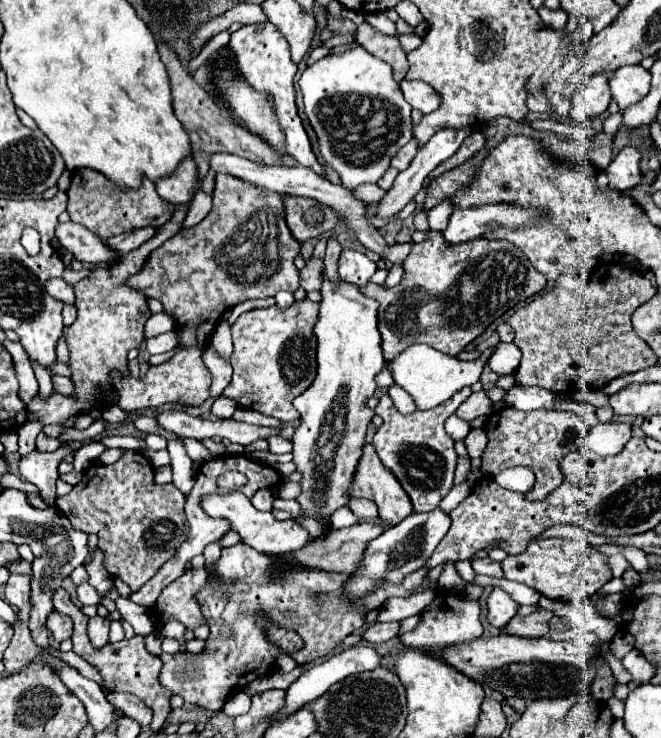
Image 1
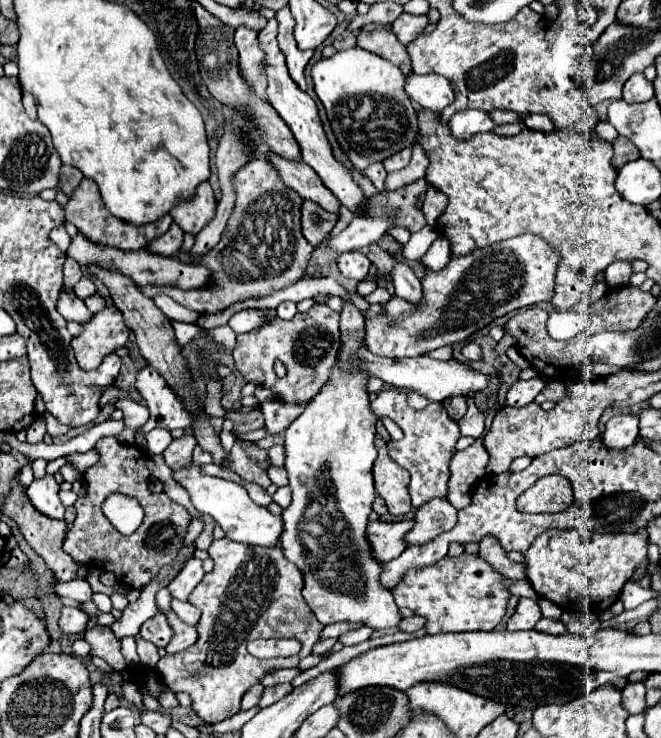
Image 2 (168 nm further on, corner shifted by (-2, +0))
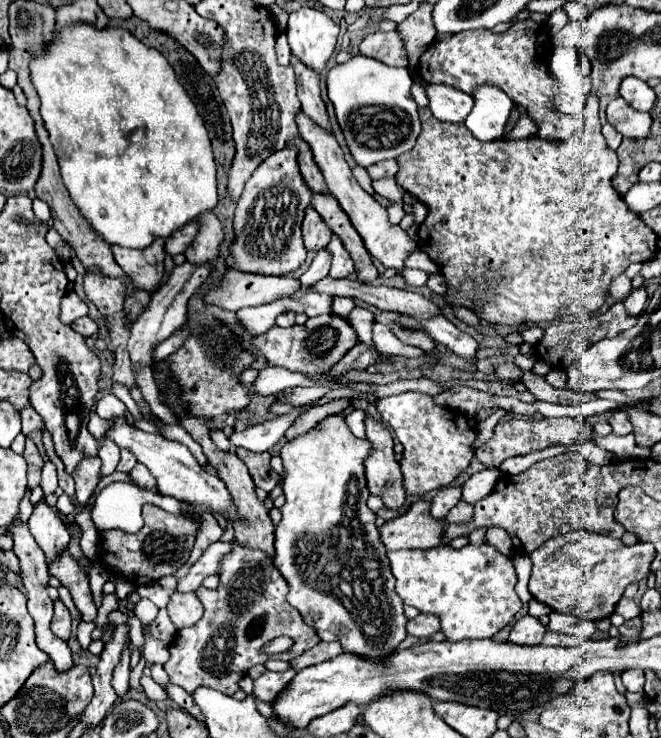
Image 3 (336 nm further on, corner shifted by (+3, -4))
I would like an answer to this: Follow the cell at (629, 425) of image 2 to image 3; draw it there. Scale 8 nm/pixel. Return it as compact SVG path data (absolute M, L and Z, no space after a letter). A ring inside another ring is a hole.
M617 410L609 416L609 424L613 426L613 432L619 434L619 436L625 436L625 434L631 434L633 426L629 424L629 416L625 410Z

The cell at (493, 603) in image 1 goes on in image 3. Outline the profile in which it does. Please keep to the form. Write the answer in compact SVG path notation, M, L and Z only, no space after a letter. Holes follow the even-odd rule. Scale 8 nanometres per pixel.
M527 614L515 622L511 636L509 636L509 642L519 644L519 646L537 646L537 644L543 644L545 632L547 632L545 626L537 618Z

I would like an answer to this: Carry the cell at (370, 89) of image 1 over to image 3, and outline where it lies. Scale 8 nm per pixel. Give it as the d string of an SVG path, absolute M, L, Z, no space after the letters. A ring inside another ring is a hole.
M357 54L345 64L337 64L327 74L329 98L349 144L351 156L359 166L397 158L415 146L421 132L417 104L411 96L413 78L409 68L385 66L379 60Z

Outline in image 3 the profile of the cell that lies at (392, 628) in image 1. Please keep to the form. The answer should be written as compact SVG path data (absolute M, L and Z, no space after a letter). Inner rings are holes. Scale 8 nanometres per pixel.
M419 614L407 622L407 632L417 638L429 638L439 630L441 630L441 620L439 616L433 614Z

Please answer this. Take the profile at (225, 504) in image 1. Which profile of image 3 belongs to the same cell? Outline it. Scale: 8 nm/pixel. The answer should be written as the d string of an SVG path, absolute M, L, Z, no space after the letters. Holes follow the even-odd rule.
M121 416L111 418L111 428L105 432L105 436L109 440L113 440L121 450L129 450L137 458L137 462L145 464L151 470L151 474L157 478L157 490L161 494L173 496L173 498L177 498L181 502L189 502L189 504L205 504L213 512L223 512L225 510L231 516L231 520L237 518L235 506L231 502L231 496L229 496L225 484L217 476L207 474L197 464L197 460L191 456L187 446L183 446L179 442L173 442L173 440L167 440L159 434L141 432L141 430L133 428L131 424L127 424Z

